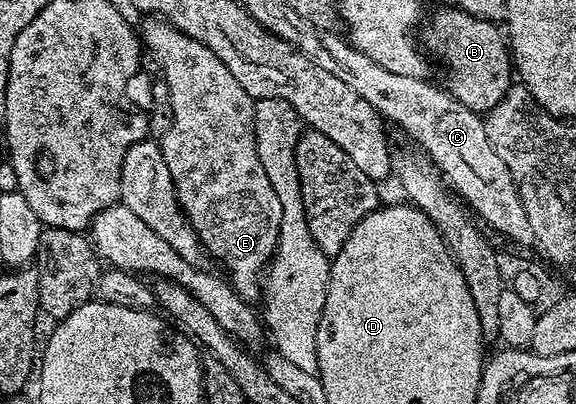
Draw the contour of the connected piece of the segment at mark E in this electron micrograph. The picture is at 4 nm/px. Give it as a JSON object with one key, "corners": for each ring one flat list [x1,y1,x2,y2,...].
{"corners":[[145,18,140,21,140,24,142,28,140,28,139,32,140,39,143,41,148,55,150,52,161,63,160,75,165,79,169,87,169,97,173,107,173,125,171,130,167,130,165,136,160,137,159,143,163,158,171,170,171,178,177,191,177,201,181,204,181,211,184,212,185,219,189,221,189,224,195,230,195,234,201,239,202,248,205,249,210,257,214,256,229,271,227,276,234,290,245,300,250,302,256,301,256,296,258,299,263,292,263,273,269,261,273,259,273,252,277,249,279,222,283,216,283,210,279,206,279,198,275,198,275,190,271,190,271,186,267,182,267,174,263,174,263,166,259,162,259,154,255,150,255,126,253,125,254,99,247,94,247,90,243,90,243,86,239,86,239,82,235,82,235,74,231,74,231,70,227,70,227,66,223,66,221,59,205,46,203,42,183,34,174,24,170,24,168,20]]}

